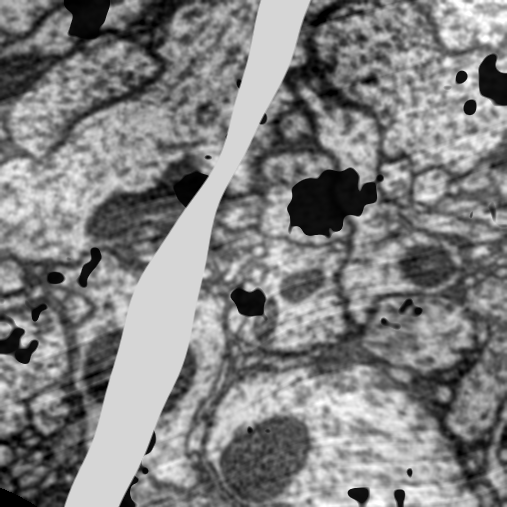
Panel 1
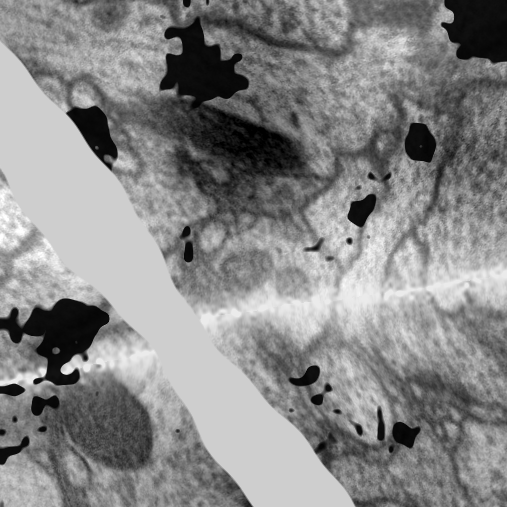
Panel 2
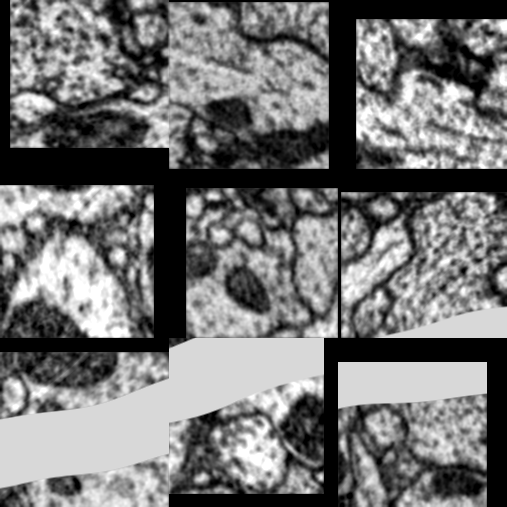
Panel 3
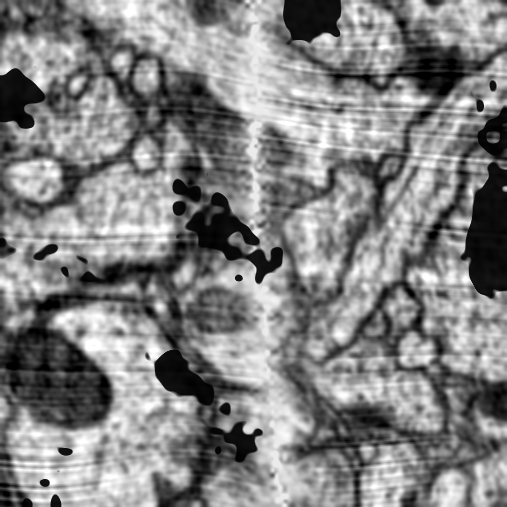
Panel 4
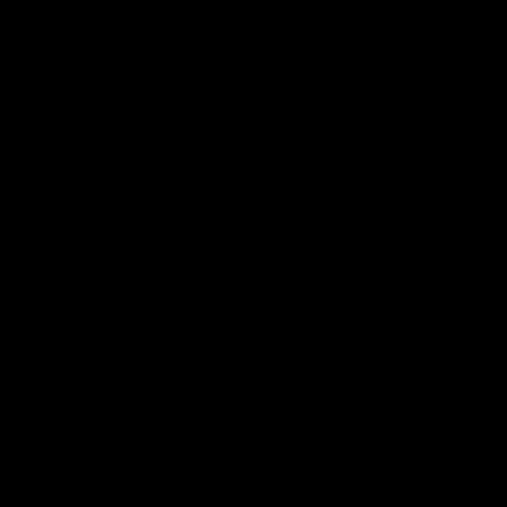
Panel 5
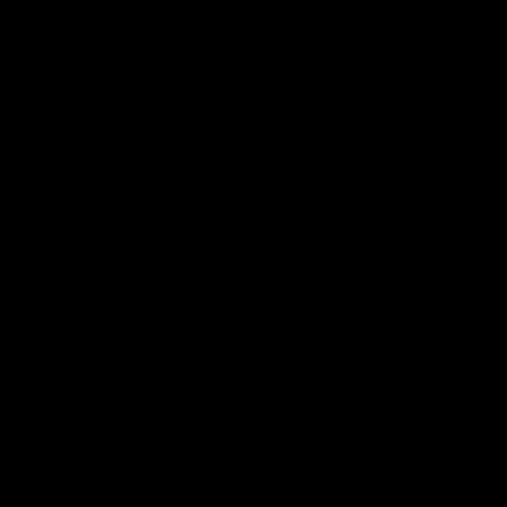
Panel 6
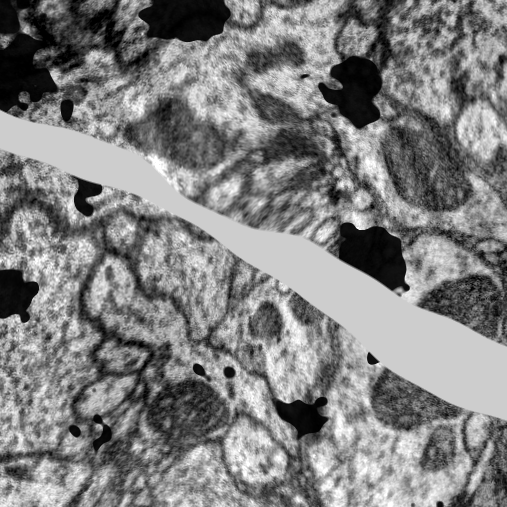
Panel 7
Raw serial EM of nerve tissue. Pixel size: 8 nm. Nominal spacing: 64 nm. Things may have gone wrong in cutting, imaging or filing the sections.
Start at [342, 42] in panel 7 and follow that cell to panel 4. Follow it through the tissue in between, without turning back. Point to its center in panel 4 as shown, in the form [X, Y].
[145, 77]

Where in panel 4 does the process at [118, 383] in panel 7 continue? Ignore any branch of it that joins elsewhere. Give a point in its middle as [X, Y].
[418, 351]

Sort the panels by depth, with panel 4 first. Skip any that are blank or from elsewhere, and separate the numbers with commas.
4, 2, 1, 3, 7

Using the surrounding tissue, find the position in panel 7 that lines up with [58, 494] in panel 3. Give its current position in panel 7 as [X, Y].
[443, 465]

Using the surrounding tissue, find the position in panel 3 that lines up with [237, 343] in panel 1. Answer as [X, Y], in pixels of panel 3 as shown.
[134, 222]

